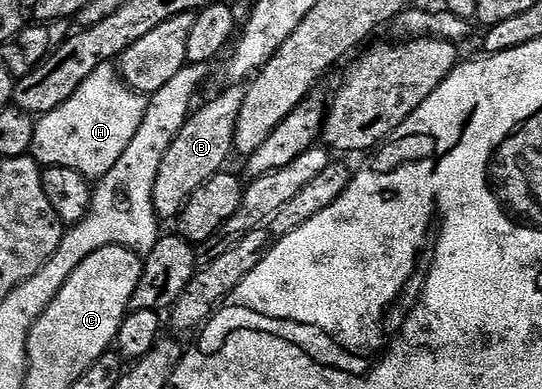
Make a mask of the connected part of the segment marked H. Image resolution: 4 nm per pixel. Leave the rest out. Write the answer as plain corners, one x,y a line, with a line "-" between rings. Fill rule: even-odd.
113,63
101,64
71,99
37,119
30,154
41,167
72,169
89,180
99,180
116,166
146,110
147,97
128,88

